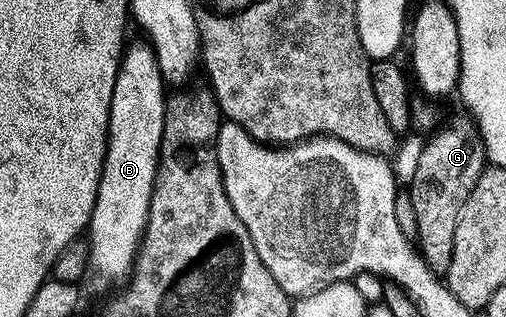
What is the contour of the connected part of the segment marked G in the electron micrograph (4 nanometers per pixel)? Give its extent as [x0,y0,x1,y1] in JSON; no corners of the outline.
[408,115,488,274]

